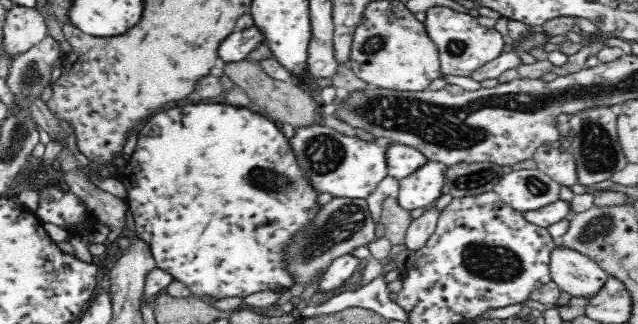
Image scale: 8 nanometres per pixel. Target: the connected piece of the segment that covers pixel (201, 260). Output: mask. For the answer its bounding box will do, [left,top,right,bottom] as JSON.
[115,101,320,300]

